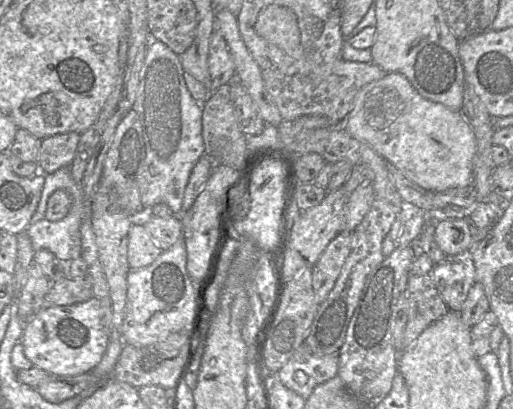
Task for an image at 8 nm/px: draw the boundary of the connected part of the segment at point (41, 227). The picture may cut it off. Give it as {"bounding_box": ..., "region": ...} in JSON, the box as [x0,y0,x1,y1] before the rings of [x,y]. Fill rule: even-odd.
{"bounding_box":[26,166,88,264],"region":[[[70,166],[63,167],[51,174],[45,174],[45,181],[41,192],[41,197],[35,213],[31,218],[31,224],[26,229],[30,237],[34,251],[49,250],[60,261],[67,264],[70,261],[81,257],[81,237],[80,226],[87,216],[88,199],[82,190],[82,182],[76,183],[73,179]],[[56,190],[65,191],[71,199],[69,213],[60,221],[51,222],[45,219],[47,201]]]}

